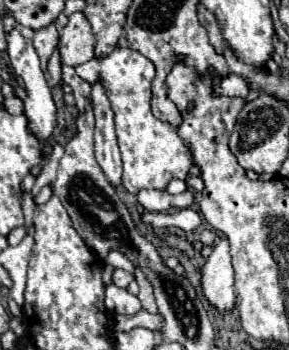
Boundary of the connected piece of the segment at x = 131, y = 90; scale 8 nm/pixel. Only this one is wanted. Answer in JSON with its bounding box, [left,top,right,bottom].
[75,46,191,193]

